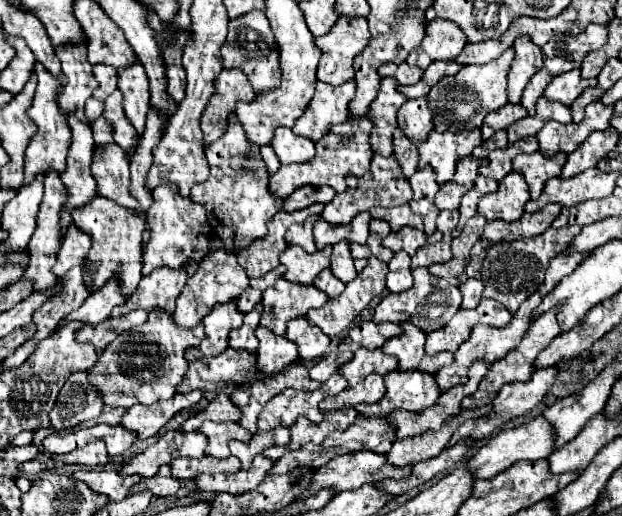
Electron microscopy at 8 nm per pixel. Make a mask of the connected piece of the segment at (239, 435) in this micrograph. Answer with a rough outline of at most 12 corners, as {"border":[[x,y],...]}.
{"border":[[203,421],[209,439],[205,455],[229,457],[229,441],[247,443],[251,431],[239,423]]}

